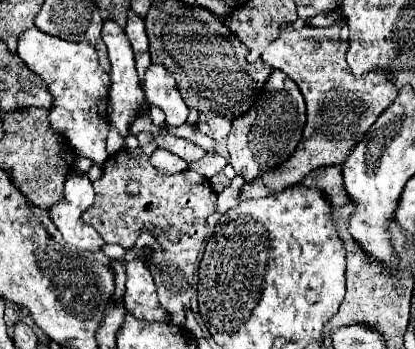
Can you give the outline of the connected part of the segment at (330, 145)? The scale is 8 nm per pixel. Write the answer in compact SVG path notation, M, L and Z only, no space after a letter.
M338 21L332 27L304 27L296 31L284 31L276 41L272 41L262 59L280 69L286 77L290 77L306 101L308 121L304 127L304 135L294 151L294 155L278 169L260 175L254 183L246 183L242 187L240 199L258 199L262 195L284 191L292 185L298 185L310 171L326 165L340 165L352 147L362 141L368 127L394 103L398 97L398 89L388 77L380 71L372 71L362 77L354 77L346 62L344 53L344 21Z

